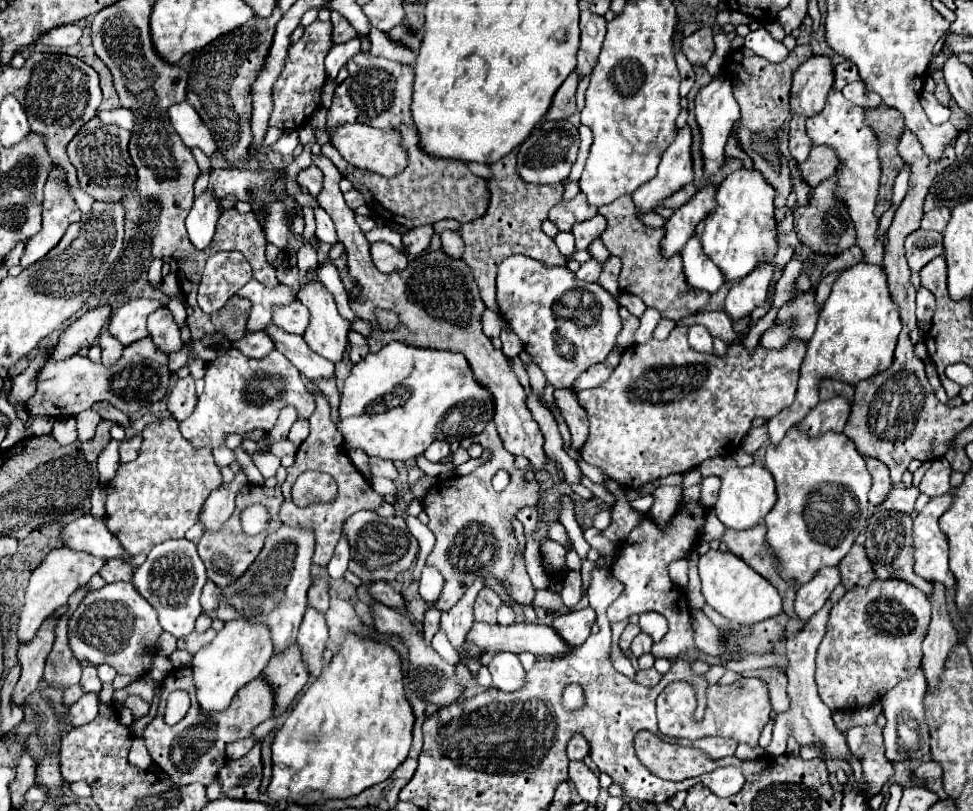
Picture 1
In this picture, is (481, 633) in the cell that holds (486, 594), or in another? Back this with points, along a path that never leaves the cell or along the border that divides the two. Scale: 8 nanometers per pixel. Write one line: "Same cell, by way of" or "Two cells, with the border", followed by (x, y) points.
Two cells, with the border (475, 621), (482, 621), (486, 624), (490, 623), (493, 625), (497, 623)

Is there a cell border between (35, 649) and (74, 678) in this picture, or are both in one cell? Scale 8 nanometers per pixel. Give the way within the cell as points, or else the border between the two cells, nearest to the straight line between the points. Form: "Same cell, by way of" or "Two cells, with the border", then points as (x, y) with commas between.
Two cells, with the border (43, 682), (45, 661), (48, 657), (48, 654), (50, 654), (51, 652), (55, 640), (55, 627), (57, 624), (57, 619)

